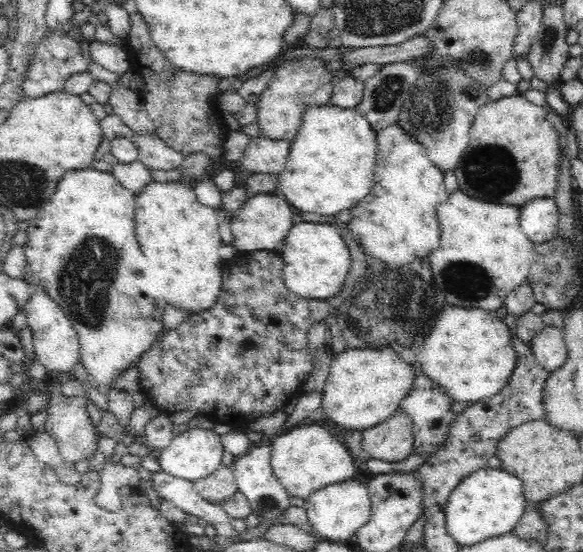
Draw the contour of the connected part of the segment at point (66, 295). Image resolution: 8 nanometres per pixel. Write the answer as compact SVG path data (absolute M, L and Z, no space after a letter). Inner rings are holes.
M93 167L69 170L56 191L26 225L22 279L39 284L68 316L78 333L81 363L100 391L115 388L115 381L149 350L163 328L165 300L155 291L155 281L143 269L143 253L137 247L135 229L136 197L123 188L111 172Z

